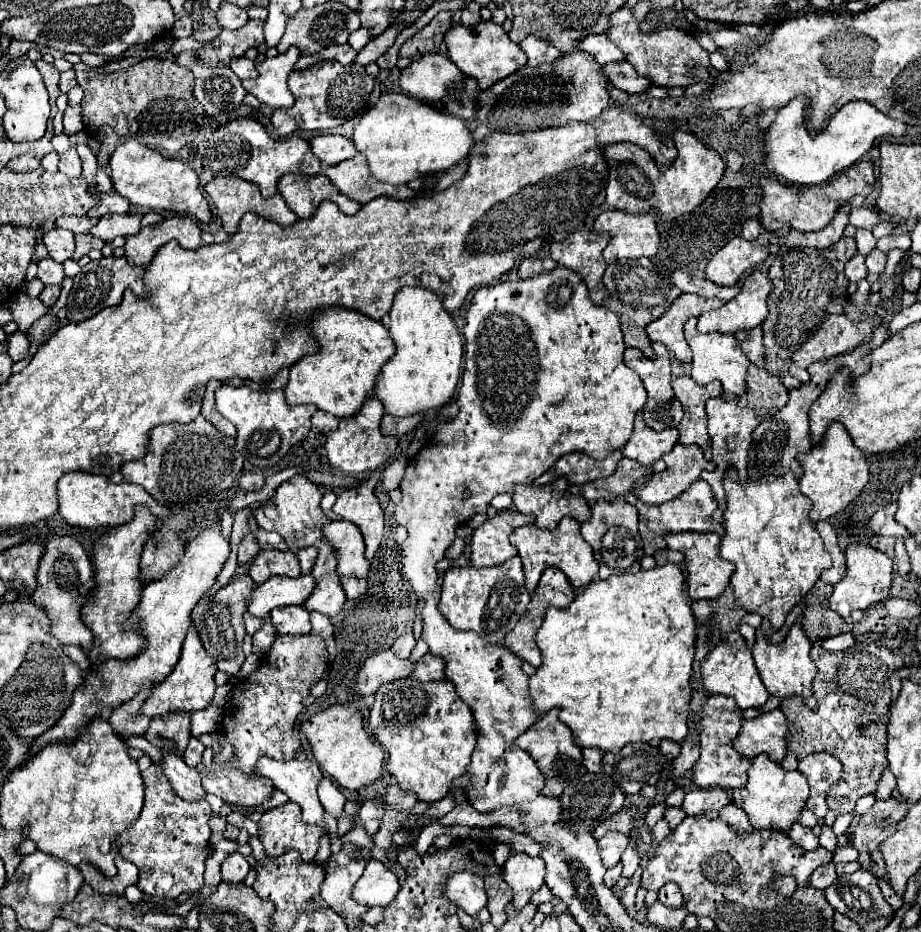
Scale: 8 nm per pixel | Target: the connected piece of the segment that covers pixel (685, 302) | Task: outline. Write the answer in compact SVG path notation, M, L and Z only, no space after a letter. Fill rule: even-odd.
M680 294L672 306L654 322L646 326L646 334L650 340L662 342L668 352L672 352L680 362L690 362L690 348L684 338L684 324L690 316L700 316L706 310L716 310L724 302L718 298L702 298L696 294Z

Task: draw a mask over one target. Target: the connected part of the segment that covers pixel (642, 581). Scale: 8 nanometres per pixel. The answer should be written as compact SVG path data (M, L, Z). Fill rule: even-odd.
M668 562L662 568L594 580L578 592L568 608L550 608L536 634L542 666L530 678L530 696L538 712L560 708L560 720L572 730L580 748L592 746L602 752L618 752L630 742L650 742L652 738L684 740L688 734L690 668L696 644L696 620L684 588L686 576L682 568Z

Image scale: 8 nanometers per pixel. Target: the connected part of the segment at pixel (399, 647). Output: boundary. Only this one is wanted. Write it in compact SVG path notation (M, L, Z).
M408 632L408 634L402 634L396 642L394 642L394 652L400 656L400 658L408 658L410 654L412 654L412 650L414 650L414 644L416 644L416 638L414 638L414 634L412 632Z

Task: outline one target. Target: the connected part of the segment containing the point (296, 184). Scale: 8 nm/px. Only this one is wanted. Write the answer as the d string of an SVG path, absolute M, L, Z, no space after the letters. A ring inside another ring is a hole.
M286 174L278 182L278 192L284 196L286 204L296 212L298 218L310 218L322 200L332 200L344 214L356 214L360 210L360 204L338 192L324 174Z

